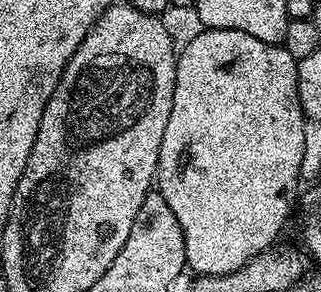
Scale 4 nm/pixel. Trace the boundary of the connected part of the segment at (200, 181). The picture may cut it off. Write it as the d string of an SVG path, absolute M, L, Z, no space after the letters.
M209 27L200 32L200 35L193 36L184 47L182 44L175 60L173 109L169 113L169 125L165 125L165 137L161 137L157 190L165 197L169 209L173 209L177 222L181 224L181 233L185 237L187 267L190 270L193 269L192 272L195 275L220 275L241 269L241 265L260 255L278 240L275 238L278 237L279 230L286 225L287 218L291 215L291 206L296 206L297 192L301 187L299 166L301 152L305 149L305 137L301 134L301 128L305 122L305 116L297 93L298 62L280 44L257 41L257 37L241 29Z

